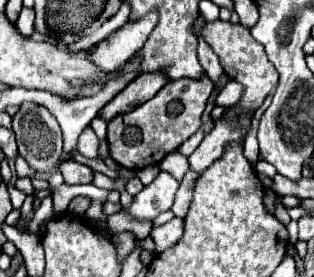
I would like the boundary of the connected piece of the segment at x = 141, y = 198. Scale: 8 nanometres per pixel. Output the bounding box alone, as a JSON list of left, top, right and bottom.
[127,170,179,220]

